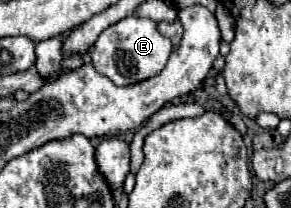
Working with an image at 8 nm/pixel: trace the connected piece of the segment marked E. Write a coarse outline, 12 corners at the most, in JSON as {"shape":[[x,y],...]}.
{"shape":[[129,16],[89,56],[117,86],[157,76],[173,44],[157,22]]}

